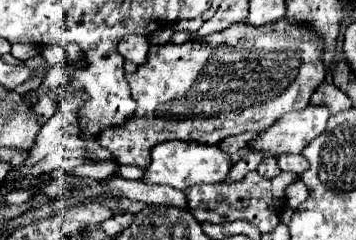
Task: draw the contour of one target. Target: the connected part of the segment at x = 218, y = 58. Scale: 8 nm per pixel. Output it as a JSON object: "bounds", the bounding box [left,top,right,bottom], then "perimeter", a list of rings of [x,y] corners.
{"bounds":[99,18,327,168],"perimeter":[[[287,18],[267,26],[247,26],[241,22],[201,40],[151,46],[149,62],[139,66],[135,74],[127,74],[131,98],[138,104],[135,114],[131,114],[123,126],[103,130],[103,134],[99,134],[99,144],[109,148],[121,164],[147,168],[147,162],[151,162],[151,146],[157,142],[189,138],[219,144],[223,138],[247,130],[267,130],[285,112],[303,110],[325,76],[327,70],[321,62],[321,44],[317,36],[305,26],[295,26]]]}

